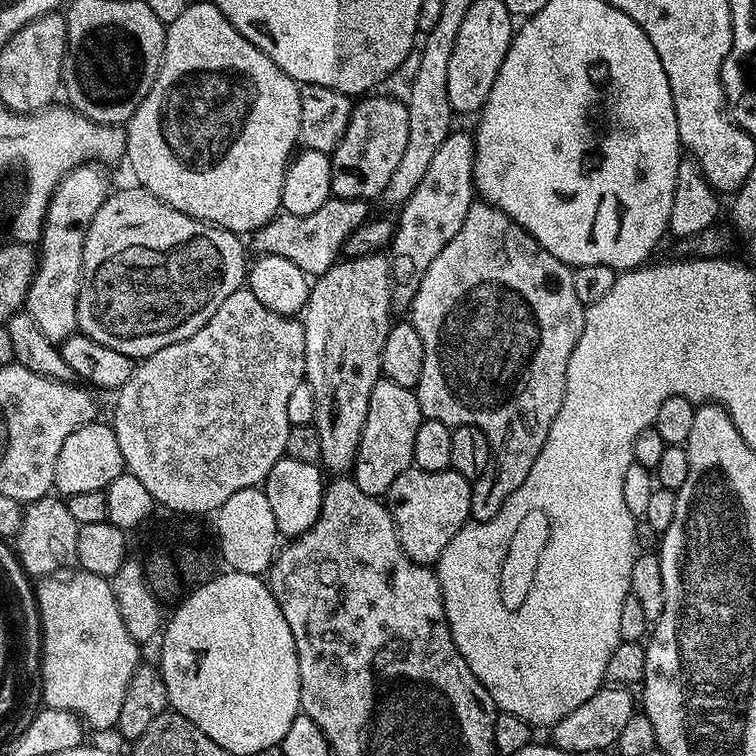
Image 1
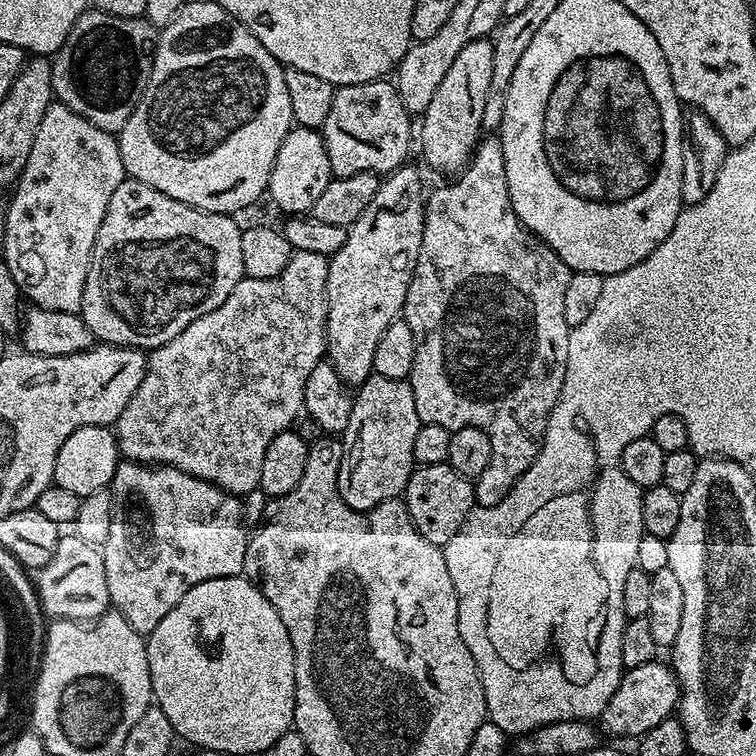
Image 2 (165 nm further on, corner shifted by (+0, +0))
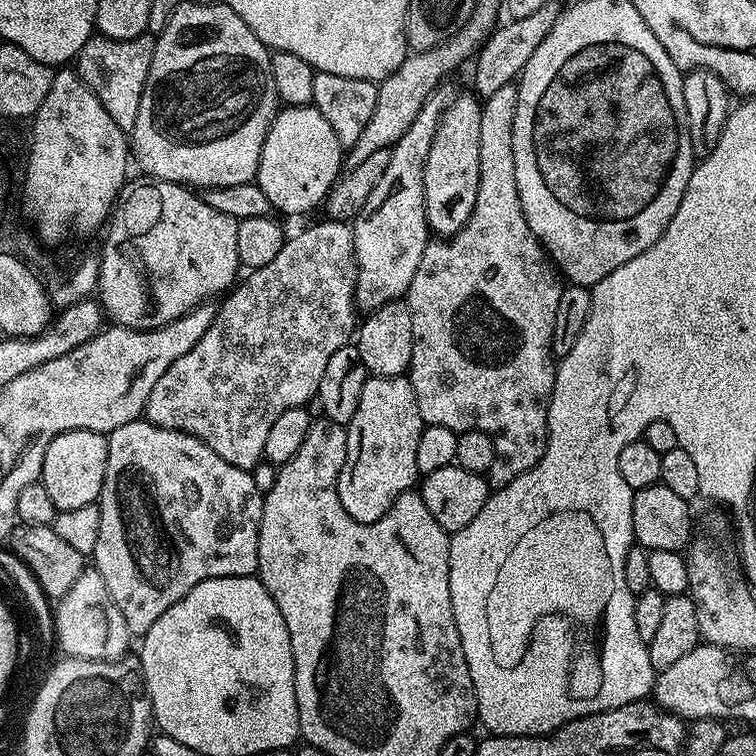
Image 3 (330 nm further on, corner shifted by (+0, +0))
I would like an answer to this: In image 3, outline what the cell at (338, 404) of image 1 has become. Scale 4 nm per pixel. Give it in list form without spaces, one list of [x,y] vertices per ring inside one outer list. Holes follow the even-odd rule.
[[[441,86],[432,91],[422,110],[418,110],[414,122],[410,122],[410,130],[406,130],[406,134],[392,145],[386,171],[382,178],[378,178],[378,186],[374,186],[370,198],[366,198],[366,206],[362,206],[352,224],[356,255],[356,306],[361,313],[367,314],[391,300],[407,297],[418,262],[422,262],[422,254],[430,243],[424,167],[442,114],[450,106],[454,95],[453,89],[447,87]]]

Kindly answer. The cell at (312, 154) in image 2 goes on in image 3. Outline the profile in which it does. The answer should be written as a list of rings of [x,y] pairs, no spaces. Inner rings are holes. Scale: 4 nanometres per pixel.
[[[314,106],[281,107],[266,134],[255,178],[262,194],[270,198],[273,209],[292,216],[300,216],[311,208],[319,209],[341,172],[342,149],[330,122]]]

